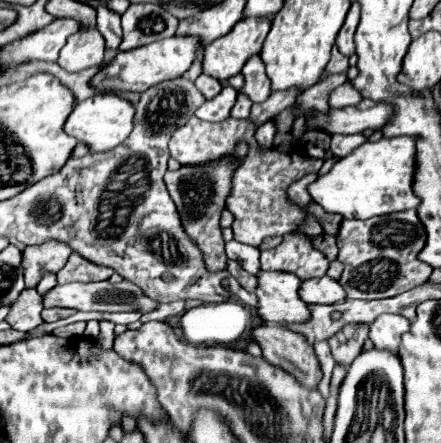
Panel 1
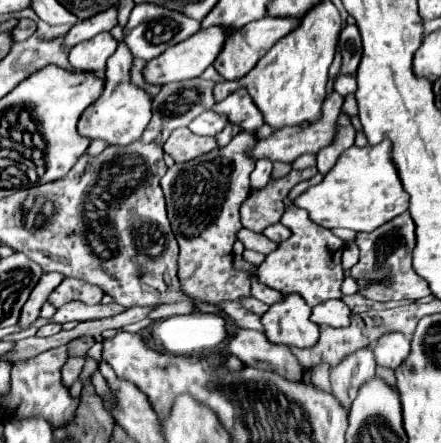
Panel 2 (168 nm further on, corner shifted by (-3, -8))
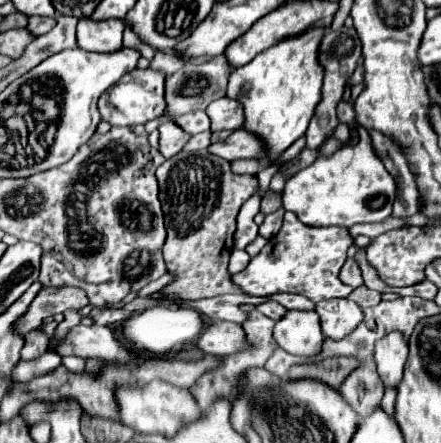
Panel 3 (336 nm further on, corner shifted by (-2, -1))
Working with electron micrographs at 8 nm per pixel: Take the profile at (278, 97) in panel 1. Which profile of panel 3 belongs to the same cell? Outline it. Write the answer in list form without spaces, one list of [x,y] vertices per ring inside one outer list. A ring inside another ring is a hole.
[[[206,149],[198,153],[180,151],[174,157],[166,159],[156,169],[156,181],[160,185],[160,203],[166,217],[166,243],[164,243],[164,261],[166,267],[176,275],[176,281],[162,289],[162,293],[170,299],[204,299],[216,297],[224,293],[242,293],[230,279],[228,273],[228,259],[234,245],[234,231],[236,231],[236,215],[246,199],[250,199],[258,189],[256,175],[234,175],[230,171],[230,163],[226,159],[210,155]]]

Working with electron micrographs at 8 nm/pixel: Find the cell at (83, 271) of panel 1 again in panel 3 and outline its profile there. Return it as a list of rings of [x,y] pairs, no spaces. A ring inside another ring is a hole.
[[[60,287],[60,289],[42,289],[30,309],[14,323],[14,331],[22,337],[44,323],[44,319],[64,313],[66,309],[82,309],[88,305],[88,297],[82,289],[76,287]]]

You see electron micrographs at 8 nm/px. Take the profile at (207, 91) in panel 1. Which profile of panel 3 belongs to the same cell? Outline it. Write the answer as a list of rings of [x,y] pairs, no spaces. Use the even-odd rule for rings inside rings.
[[[308,29],[298,37],[282,39],[230,75],[226,95],[242,103],[242,129],[258,135],[264,145],[264,159],[268,161],[276,161],[296,139],[304,137],[308,129],[322,89],[324,73],[318,63],[318,43],[322,35],[324,29]]]

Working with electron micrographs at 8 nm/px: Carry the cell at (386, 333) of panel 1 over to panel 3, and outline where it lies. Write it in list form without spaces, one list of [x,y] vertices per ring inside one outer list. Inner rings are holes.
[[[394,331],[376,343],[374,361],[376,361],[378,375],[386,387],[392,389],[398,387],[398,383],[402,381],[406,359],[408,359],[408,343],[402,337],[402,333]]]

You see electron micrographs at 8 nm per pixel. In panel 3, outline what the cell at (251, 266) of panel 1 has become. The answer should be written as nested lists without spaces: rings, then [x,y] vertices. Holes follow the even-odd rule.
[[[276,293],[270,299],[278,301],[280,305],[284,305],[286,309],[294,309],[294,311],[312,311],[314,303],[302,295],[288,295],[288,293]]]

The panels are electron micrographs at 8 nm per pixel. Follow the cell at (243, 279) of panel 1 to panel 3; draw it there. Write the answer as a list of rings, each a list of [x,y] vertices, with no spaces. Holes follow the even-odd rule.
[[[266,301],[266,303],[262,303],[262,305],[258,305],[256,307],[260,313],[264,313],[266,317],[270,317],[270,319],[274,319],[274,321],[280,321],[284,315],[286,315],[286,309],[282,307],[282,305],[278,305],[276,301]]]

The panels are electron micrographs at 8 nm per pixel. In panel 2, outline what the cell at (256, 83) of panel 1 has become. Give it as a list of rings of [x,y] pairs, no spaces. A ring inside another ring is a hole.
[[[237,88],[223,102],[215,104],[213,110],[227,114],[229,122],[237,122],[243,130],[255,130],[263,126],[263,114],[259,108],[255,108],[255,102],[251,100],[247,88]]]

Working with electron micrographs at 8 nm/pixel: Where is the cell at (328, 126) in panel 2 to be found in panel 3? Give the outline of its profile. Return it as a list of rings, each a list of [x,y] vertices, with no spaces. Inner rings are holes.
[[[238,129],[232,131],[224,141],[212,143],[208,151],[226,161],[262,157],[262,141],[258,141],[258,137],[254,137],[252,133],[244,133],[244,129]]]

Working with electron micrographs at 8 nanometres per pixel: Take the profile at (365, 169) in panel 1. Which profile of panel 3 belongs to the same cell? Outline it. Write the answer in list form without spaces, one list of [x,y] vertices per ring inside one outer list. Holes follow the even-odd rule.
[[[360,127],[360,143],[342,147],[330,157],[318,157],[312,165],[294,173],[282,191],[282,205],[310,227],[352,227],[356,223],[376,223],[392,215],[396,181],[372,149],[370,135]]]

